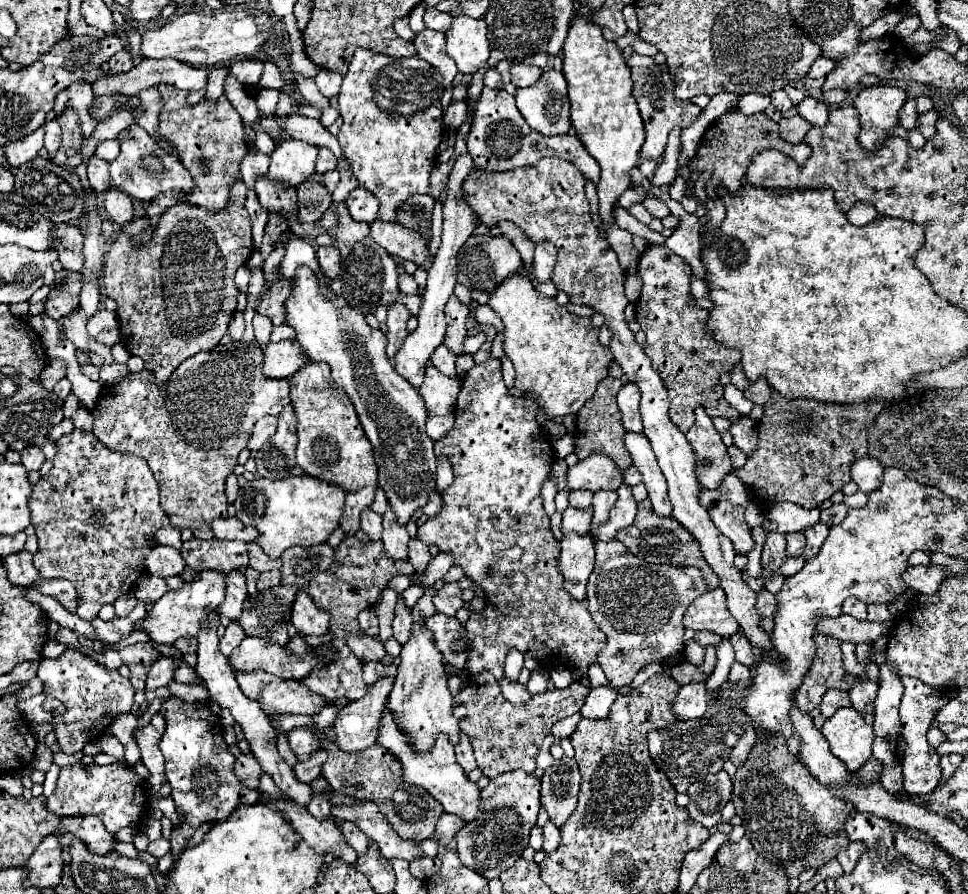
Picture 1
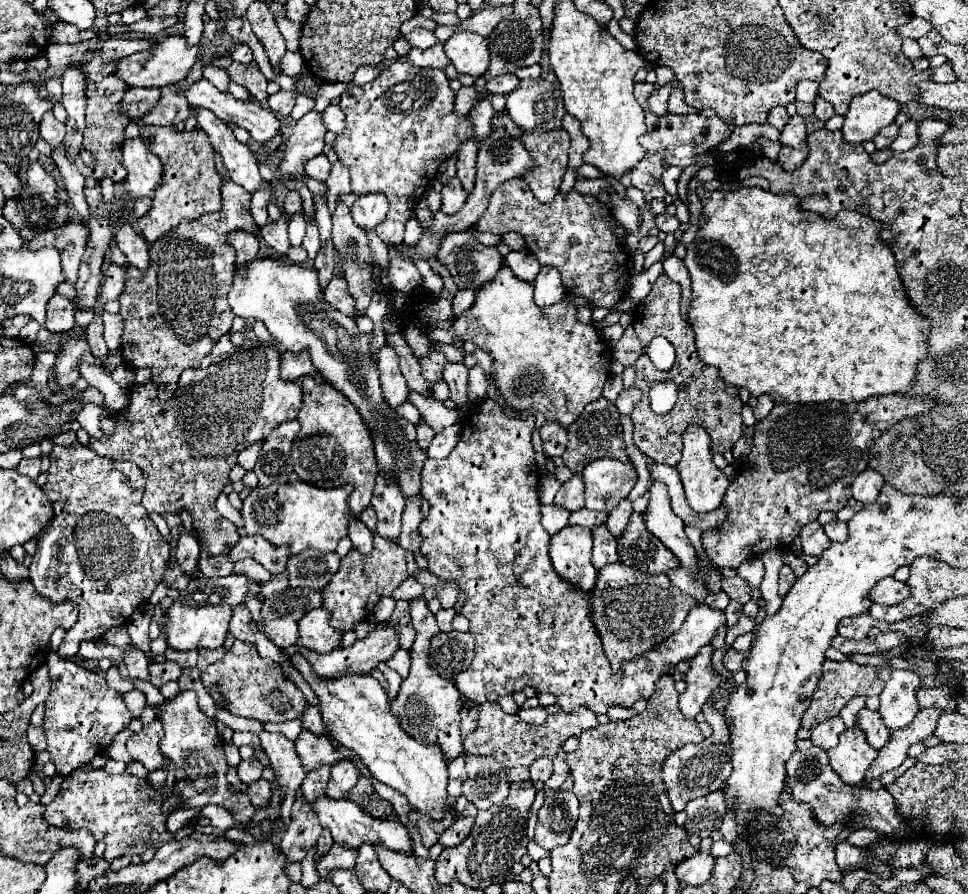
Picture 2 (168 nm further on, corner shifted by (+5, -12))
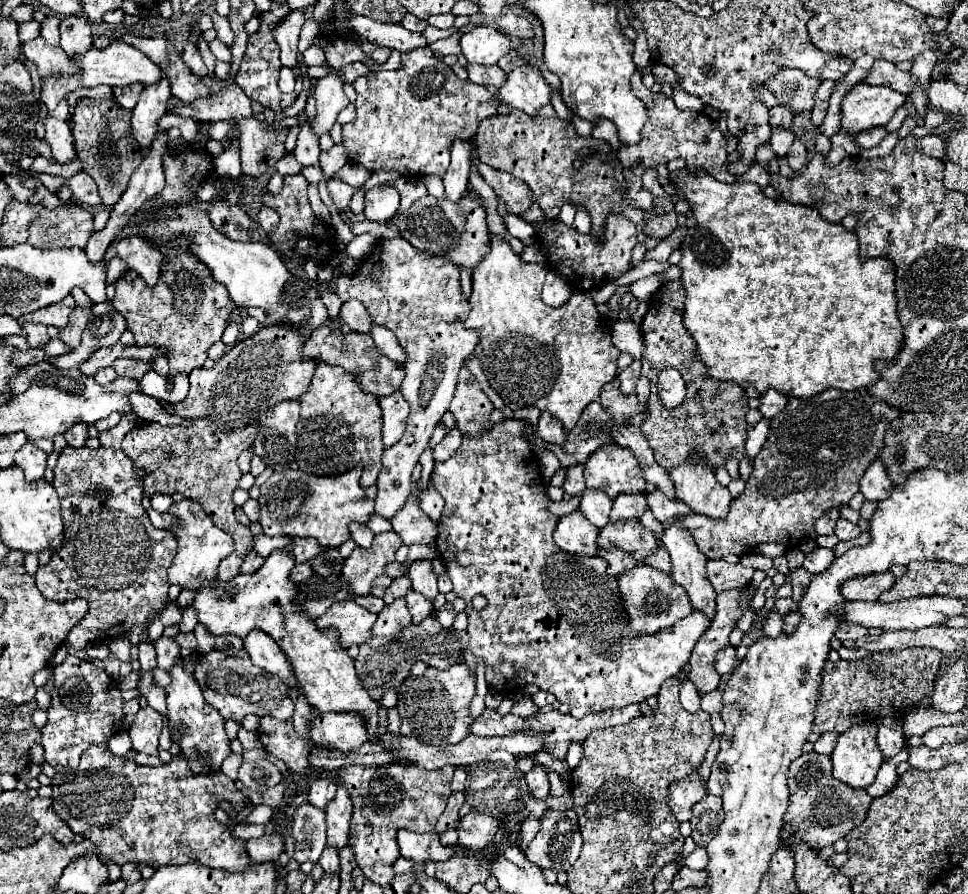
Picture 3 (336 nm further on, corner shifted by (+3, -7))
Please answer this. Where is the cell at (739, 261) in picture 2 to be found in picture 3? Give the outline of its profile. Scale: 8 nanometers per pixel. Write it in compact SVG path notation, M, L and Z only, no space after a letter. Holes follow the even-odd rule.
M676 171L670 173L670 181L676 183L688 203L692 205L696 227L690 229L682 241L682 261L678 263L682 269L682 285L686 291L684 301L684 327L690 331L690 335L696 341L696 351L700 359L708 367L708 375L718 381L734 381L742 389L756 389L760 395L764 395L770 387L784 393L786 397L812 397L826 389L840 389L840 391L856 391L860 387L870 387L880 379L878 371L874 369L878 361L892 361L902 349L904 331L896 315L896 287L894 287L894 263L886 257L872 257L868 261L860 259L858 249L858 237L854 231L846 231L842 223L828 223L824 221L818 211L806 207L806 205L792 205L782 199L768 199L760 191L756 183L720 183L714 177L710 177L704 171L688 173L688 171Z

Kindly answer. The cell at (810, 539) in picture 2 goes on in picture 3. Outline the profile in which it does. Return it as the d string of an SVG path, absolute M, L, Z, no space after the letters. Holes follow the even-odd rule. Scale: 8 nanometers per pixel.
M830 509L828 513L824 513L824 515L816 521L814 531L816 531L818 535L834 535L836 519L838 519L838 509Z

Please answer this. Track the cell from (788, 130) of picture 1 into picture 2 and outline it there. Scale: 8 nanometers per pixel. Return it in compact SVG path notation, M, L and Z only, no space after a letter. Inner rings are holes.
M800 144L798 148L782 146L782 152L780 152L780 164L782 164L784 170L794 170L796 166L800 166L800 162L804 160L806 154L808 154L806 144Z

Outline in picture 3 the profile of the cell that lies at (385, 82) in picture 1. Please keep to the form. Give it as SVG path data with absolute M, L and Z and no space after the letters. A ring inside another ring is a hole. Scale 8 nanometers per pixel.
M426 47L426 49L414 49L414 51L410 51L410 53L402 53L402 67L400 67L398 71L370 71L368 75L358 77L358 79L354 81L354 89L356 89L356 95L358 95L358 97L356 97L356 119L354 119L352 123L346 123L346 125L342 127L342 145L346 147L346 151L348 151L348 155L350 155L350 161L356 163L356 165L360 165L360 167L364 167L364 169L368 169L370 173L394 171L394 173L400 173L400 175L404 175L404 177L418 177L418 175L424 177L424 175L434 173L434 175L442 177L442 175L446 173L448 165L450 165L450 147L452 147L452 143L454 143L456 139L464 139L464 141L472 139L474 133L476 133L476 129L478 129L478 125L480 125L486 117L492 117L492 115L496 113L496 107L498 107L498 101L492 99L492 95L490 95L482 85L476 85L476 83L472 83L472 81L462 81L462 79L458 79L458 77L454 75L454 71L444 65L444 61L438 61L438 59L430 53L428 47Z

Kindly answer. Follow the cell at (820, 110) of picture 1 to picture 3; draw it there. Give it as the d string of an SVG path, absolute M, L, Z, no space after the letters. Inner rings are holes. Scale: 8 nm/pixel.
M778 127L778 129L772 129L772 137L770 137L770 145L774 149L774 153L778 157L786 155L788 149L792 147L794 143L794 131L792 129L784 129L784 127Z

